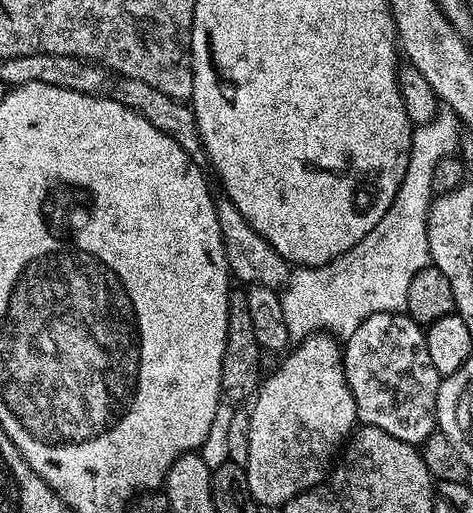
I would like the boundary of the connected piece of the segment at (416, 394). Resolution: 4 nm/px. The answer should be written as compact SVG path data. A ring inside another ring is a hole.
M379 312L367 316L359 328L355 328L353 335L344 339L343 361L345 379L351 388L351 396L355 398L357 417L364 425L379 428L395 436L395 440L414 444L423 443L429 434L438 429L437 393L442 375L438 374L435 364L431 364L422 323L414 322L405 312Z

